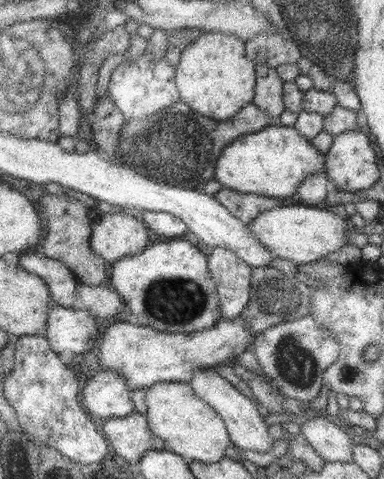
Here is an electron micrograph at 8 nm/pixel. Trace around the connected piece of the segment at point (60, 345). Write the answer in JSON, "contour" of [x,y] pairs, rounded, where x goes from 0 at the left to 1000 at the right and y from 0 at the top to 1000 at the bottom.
{"contour":[[[135,637],[128,643],[122,710],[151,739],[185,733],[198,739],[237,739],[250,710],[266,701],[250,662],[203,641]]]}

